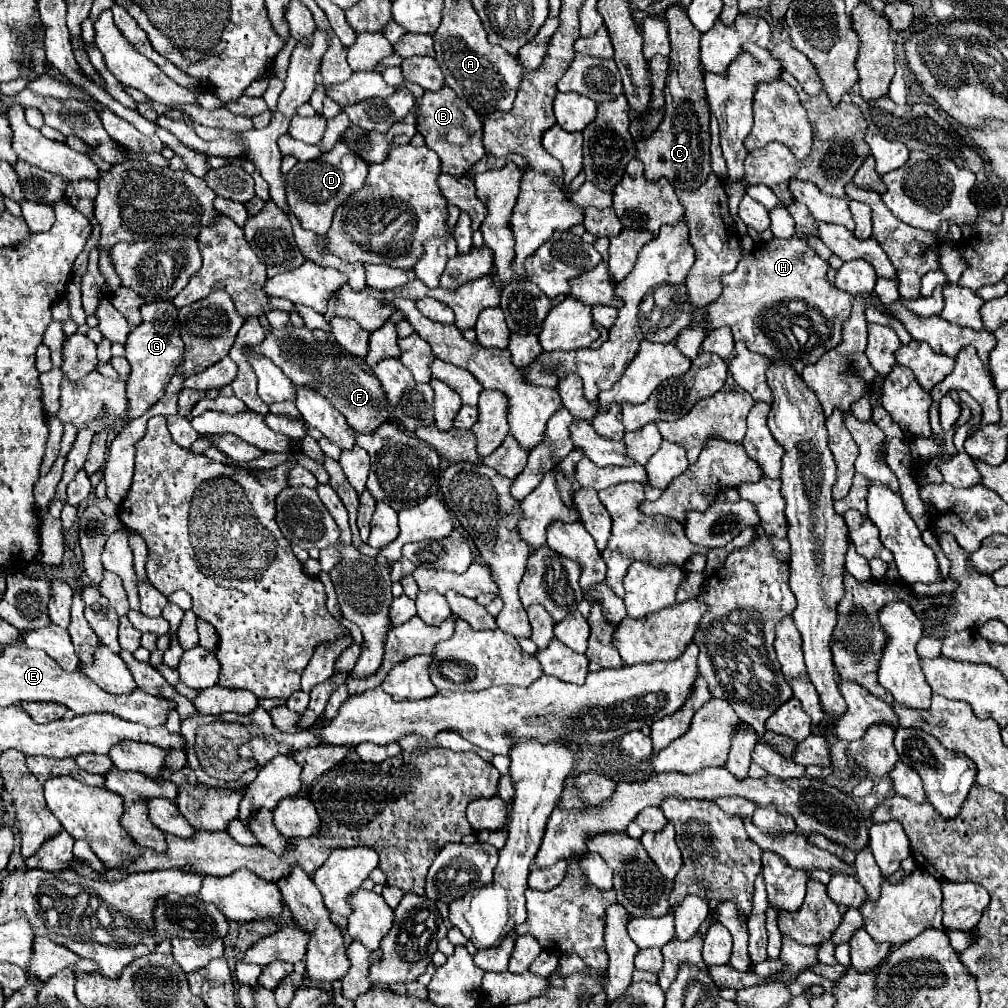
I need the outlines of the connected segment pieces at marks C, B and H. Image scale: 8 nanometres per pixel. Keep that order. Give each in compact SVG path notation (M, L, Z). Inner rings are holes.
M680 3L666 9L664 19L668 23L672 53L670 69L666 79L666 115L660 127L646 139L636 143L636 157L644 163L646 177L656 181L660 177L668 179L676 189L696 189L710 175L710 109L706 103L706 93L702 85L700 67L700 37L702 33L690 23L686 9Z
M444 85L440 91L426 91L426 95L416 101L418 107L418 131L424 135L426 145L434 149L440 157L442 173L448 175L466 175L468 169L484 157L482 145L482 121L474 109L460 101L458 95Z
M794 201L792 205L788 205L788 209L796 221L796 235L790 239L770 239L770 243L758 243L750 255L742 257L742 261L732 273L722 277L722 295L704 309L708 311L708 329L728 325L734 333L734 339L744 341L750 351L766 355L770 359L788 361L798 373L802 373L806 365L816 363L826 351L842 343L842 325L852 313L854 295L840 291L832 283L828 283L828 263L822 261L804 239L800 239L802 235L816 235L816 221L812 219L806 205ZM794 327L802 329L806 333L806 339L800 341Z

